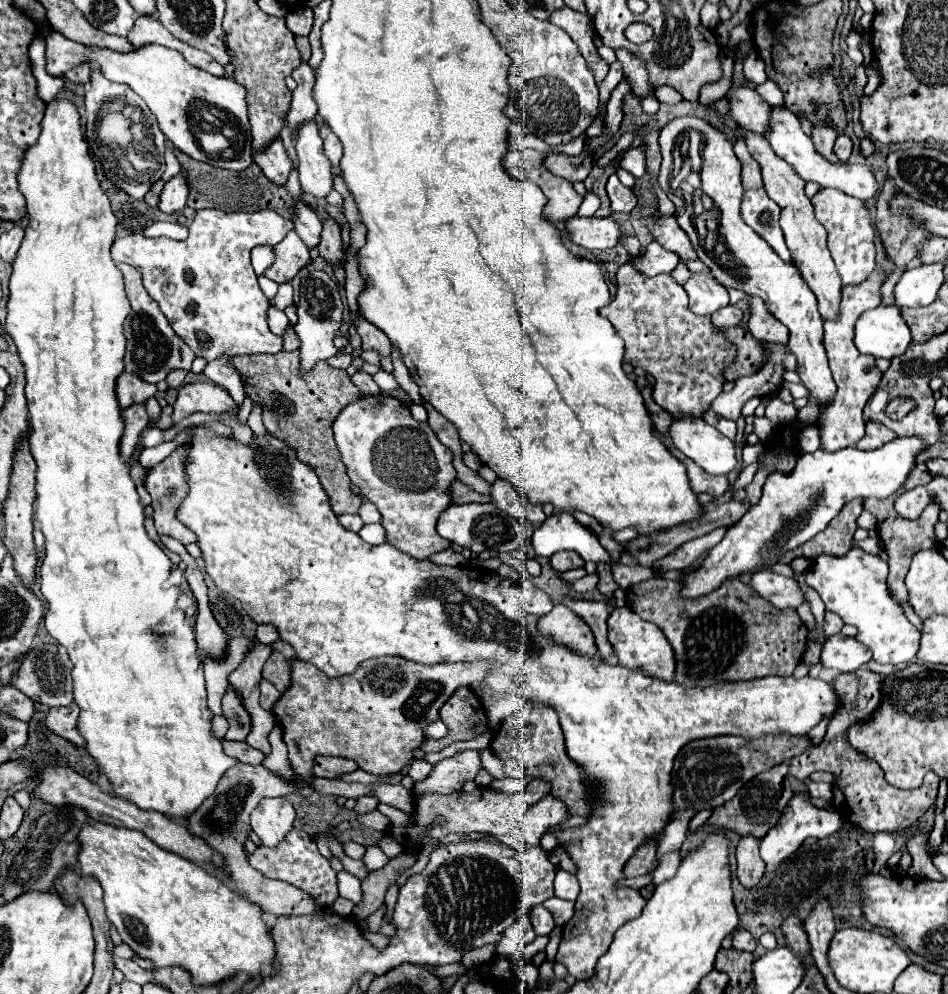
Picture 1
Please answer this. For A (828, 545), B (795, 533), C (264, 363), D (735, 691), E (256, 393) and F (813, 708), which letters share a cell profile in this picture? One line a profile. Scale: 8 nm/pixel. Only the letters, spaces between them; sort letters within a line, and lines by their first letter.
A
B
C E
D F

